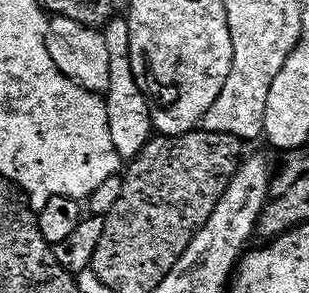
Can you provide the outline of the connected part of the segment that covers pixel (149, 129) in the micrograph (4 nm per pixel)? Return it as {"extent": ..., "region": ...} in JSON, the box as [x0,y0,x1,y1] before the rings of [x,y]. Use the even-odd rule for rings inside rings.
{"extent":[103,17,154,161],"region":[[[118,17],[106,23],[103,34],[107,41],[107,53],[111,56],[111,85],[105,90],[104,101],[107,105],[107,121],[111,129],[111,141],[122,160],[132,161],[137,154],[154,138],[149,98],[139,89],[135,73],[131,69],[131,29],[128,18]]]}

